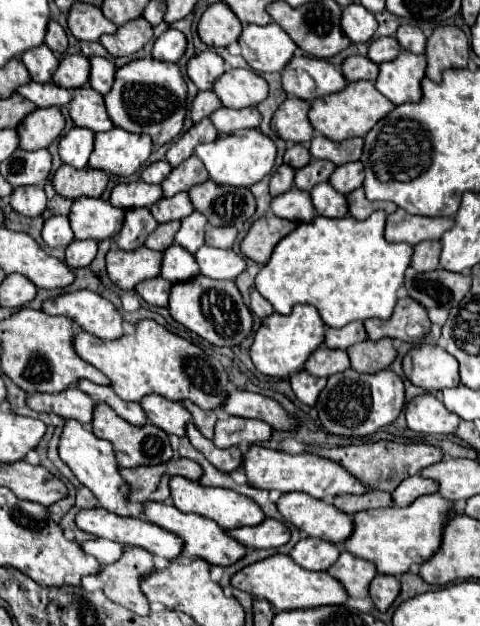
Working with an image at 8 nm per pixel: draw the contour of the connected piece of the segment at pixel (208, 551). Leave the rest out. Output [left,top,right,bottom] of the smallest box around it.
[143,501,247,567]

